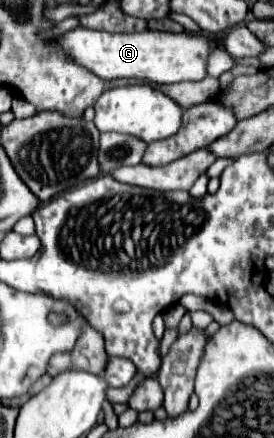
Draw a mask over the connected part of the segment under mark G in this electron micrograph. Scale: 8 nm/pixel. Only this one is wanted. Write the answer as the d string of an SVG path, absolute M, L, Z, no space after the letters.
M76 27L58 39L60 49L78 65L94 73L104 81L112 79L140 79L152 83L180 83L180 81L202 81L206 77L206 57L212 43L204 35L192 33L108 33L86 27Z

